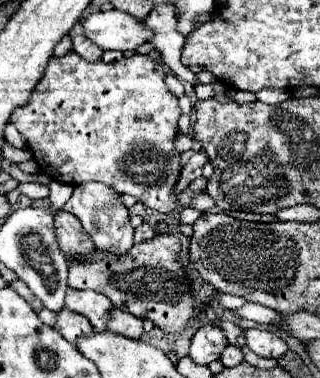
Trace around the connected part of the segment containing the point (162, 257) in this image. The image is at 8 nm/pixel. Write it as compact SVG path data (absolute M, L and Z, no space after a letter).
M158 234L152 240L134 244L124 256L100 252L98 248L88 260L68 260L68 286L74 290L94 290L112 300L112 304L138 318L154 322L168 334L184 334L188 320L196 308L192 282L180 262L180 240L174 234Z

